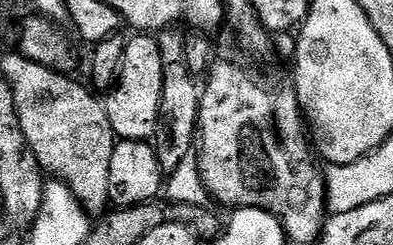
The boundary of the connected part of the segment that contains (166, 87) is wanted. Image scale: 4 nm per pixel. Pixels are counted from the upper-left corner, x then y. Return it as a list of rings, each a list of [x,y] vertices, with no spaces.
[[[179,26],[164,28],[158,33],[157,39],[161,46],[161,106],[159,107],[159,121],[155,127],[153,143],[157,162],[164,174],[170,174],[185,162],[187,156],[192,155],[197,144],[197,129],[199,126],[199,97],[200,85],[197,78],[185,63],[185,32]]]

